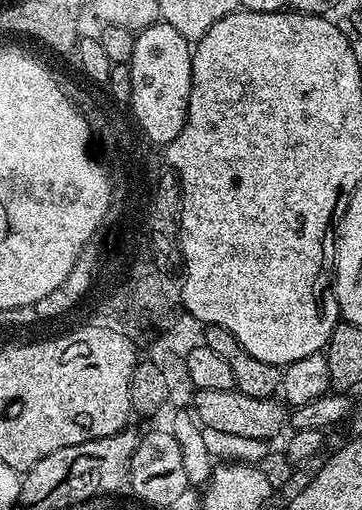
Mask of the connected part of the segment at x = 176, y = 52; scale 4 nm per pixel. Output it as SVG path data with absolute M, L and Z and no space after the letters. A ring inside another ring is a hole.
M157 21L145 31L139 32L134 41L133 57L130 62L132 68L132 102L130 113L138 117L148 135L153 135L157 141L168 142L182 133L182 125L186 125L186 113L190 101L190 89L192 88L192 52L189 40L178 33L170 24Z

